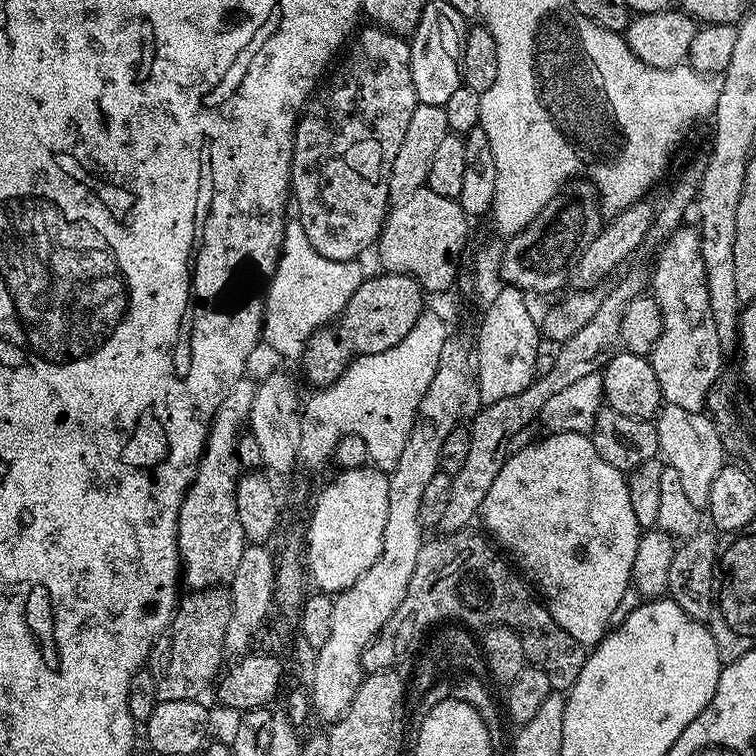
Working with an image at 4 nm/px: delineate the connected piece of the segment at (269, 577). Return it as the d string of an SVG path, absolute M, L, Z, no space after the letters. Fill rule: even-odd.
M245 543L242 559L238 562L238 570L234 570L234 578L227 589L228 597L232 599L230 610L230 626L226 626L224 651L239 658L249 655L252 639L259 628L265 627L268 611L273 611L274 574L276 573L277 557L272 554L268 544Z

